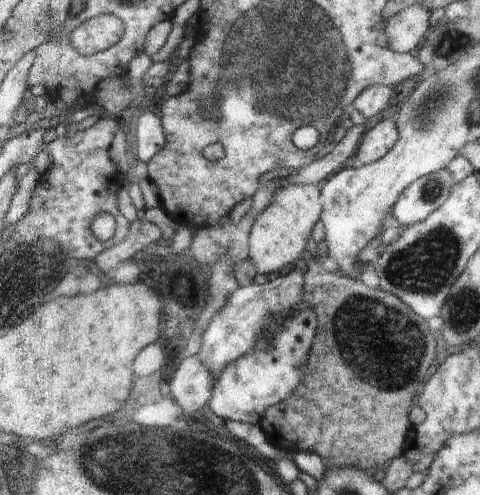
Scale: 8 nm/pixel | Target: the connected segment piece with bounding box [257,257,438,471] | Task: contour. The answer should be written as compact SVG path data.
M307 257L306 263L308 270L303 276L302 300L309 302L310 308L318 316L318 332L315 332L315 341L307 356L303 381L288 399L267 408L257 424L260 425L260 430L265 434L272 446L288 450L290 453L298 451L315 452L320 455L326 469L356 465L364 470L374 471L386 467L393 458L403 454L406 437L412 427L409 419L412 400L414 400L416 394L421 392L422 388L420 386L422 386L422 382L428 380L436 372L434 362L436 362L436 336L438 334L432 334L432 330L426 326L426 322L420 316L416 316L416 313L397 296L384 292L380 287L368 287L360 278L354 279L338 275L334 272L334 268L331 265L316 258Z

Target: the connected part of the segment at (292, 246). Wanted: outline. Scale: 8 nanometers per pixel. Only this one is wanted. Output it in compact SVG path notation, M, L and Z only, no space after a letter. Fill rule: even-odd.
M288 183L273 192L271 203L256 216L249 232L249 257L254 261L257 274L277 275L284 266L306 257L306 244L314 224L321 218L319 186Z

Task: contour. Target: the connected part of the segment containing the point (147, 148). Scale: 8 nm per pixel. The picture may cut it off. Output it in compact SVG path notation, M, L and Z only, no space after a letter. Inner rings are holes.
M145 106L138 118L134 157L147 163L165 145L161 117L156 107Z

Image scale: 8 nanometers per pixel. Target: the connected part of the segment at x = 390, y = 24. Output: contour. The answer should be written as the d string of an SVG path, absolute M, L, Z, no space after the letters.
M410 5L385 21L388 50L408 53L416 48L431 28L431 12L424 5Z

